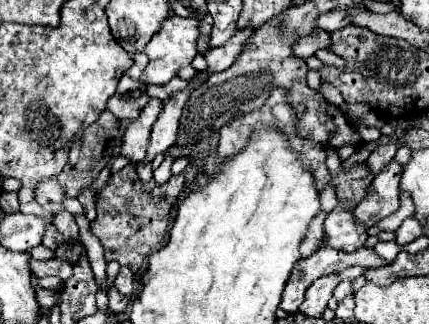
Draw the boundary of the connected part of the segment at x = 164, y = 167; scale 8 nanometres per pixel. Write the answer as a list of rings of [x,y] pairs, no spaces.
[[[166,155],[164,157],[164,161],[162,161],[162,165],[154,171],[154,181],[156,183],[166,183],[168,179],[170,179],[170,167],[172,167],[172,163],[174,163],[174,157],[172,155]]]

